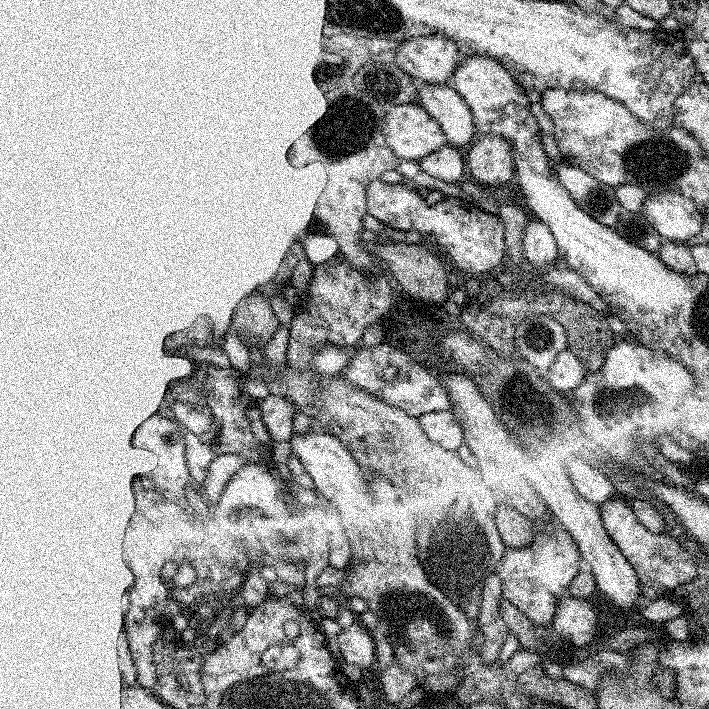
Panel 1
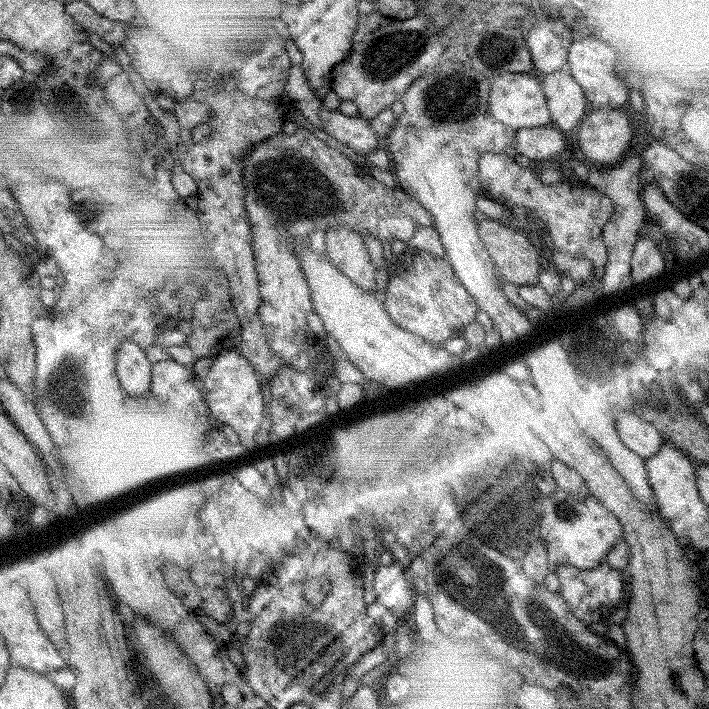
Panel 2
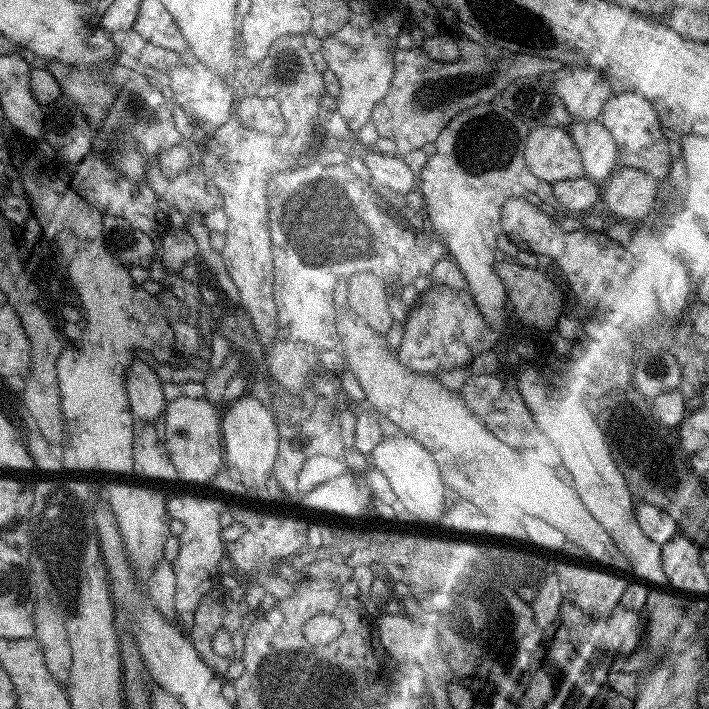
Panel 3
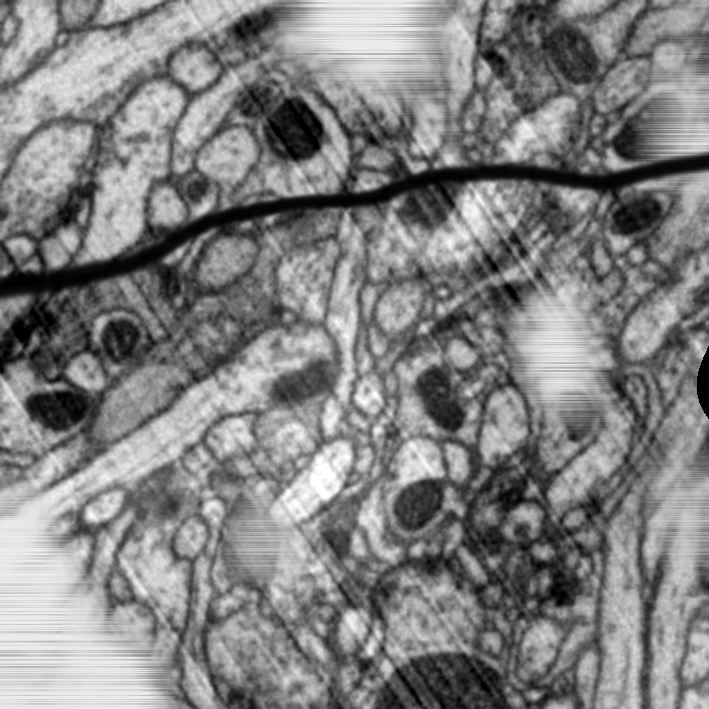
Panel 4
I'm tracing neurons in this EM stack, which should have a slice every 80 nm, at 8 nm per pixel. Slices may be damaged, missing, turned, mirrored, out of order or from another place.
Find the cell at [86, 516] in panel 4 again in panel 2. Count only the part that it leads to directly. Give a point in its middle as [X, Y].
[640, 436]

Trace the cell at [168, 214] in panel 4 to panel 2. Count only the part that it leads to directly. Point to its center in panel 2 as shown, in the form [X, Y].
[604, 138]

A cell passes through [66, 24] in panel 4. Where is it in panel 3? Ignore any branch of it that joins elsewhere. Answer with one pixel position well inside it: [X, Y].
[698, 28]

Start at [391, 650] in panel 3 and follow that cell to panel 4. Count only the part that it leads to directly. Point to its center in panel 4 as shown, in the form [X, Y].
[353, 624]

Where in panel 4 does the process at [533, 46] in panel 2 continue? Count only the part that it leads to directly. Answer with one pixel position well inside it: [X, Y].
[194, 68]

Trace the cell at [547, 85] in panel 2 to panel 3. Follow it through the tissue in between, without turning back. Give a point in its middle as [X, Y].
[600, 152]

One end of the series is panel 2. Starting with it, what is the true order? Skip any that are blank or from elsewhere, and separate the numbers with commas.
2, 3, 1, 4

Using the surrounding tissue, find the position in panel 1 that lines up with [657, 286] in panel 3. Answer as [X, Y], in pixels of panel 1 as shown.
[532, 261]

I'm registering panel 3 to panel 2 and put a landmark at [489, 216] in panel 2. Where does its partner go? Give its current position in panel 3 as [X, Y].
[511, 258]

